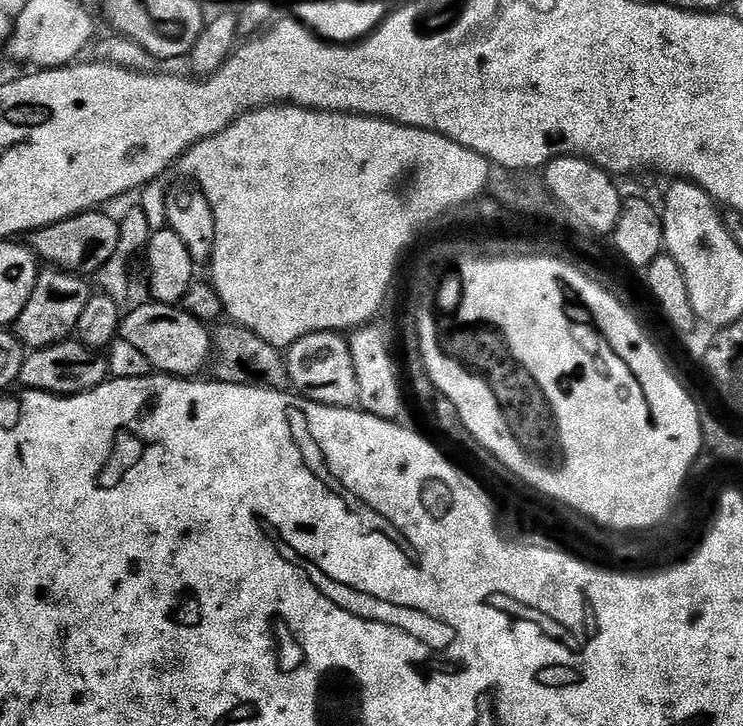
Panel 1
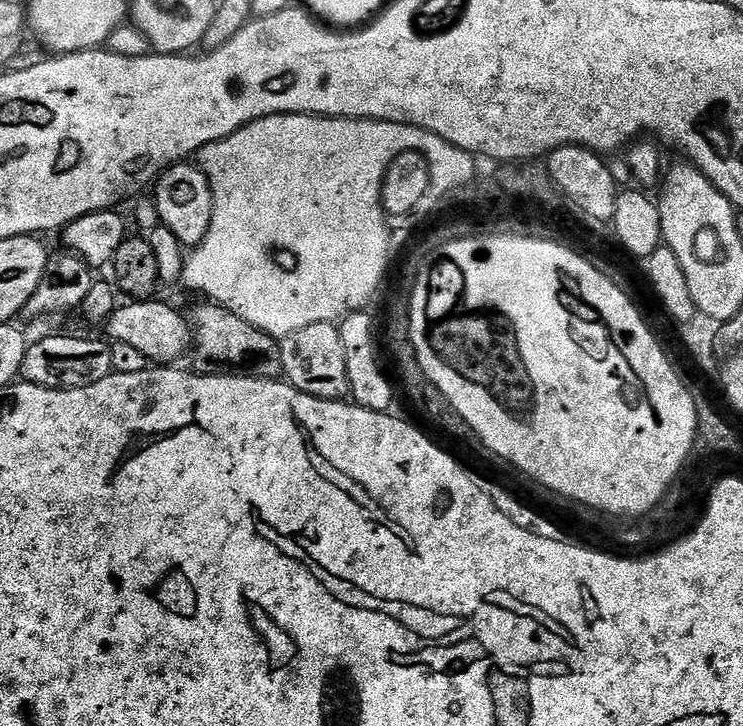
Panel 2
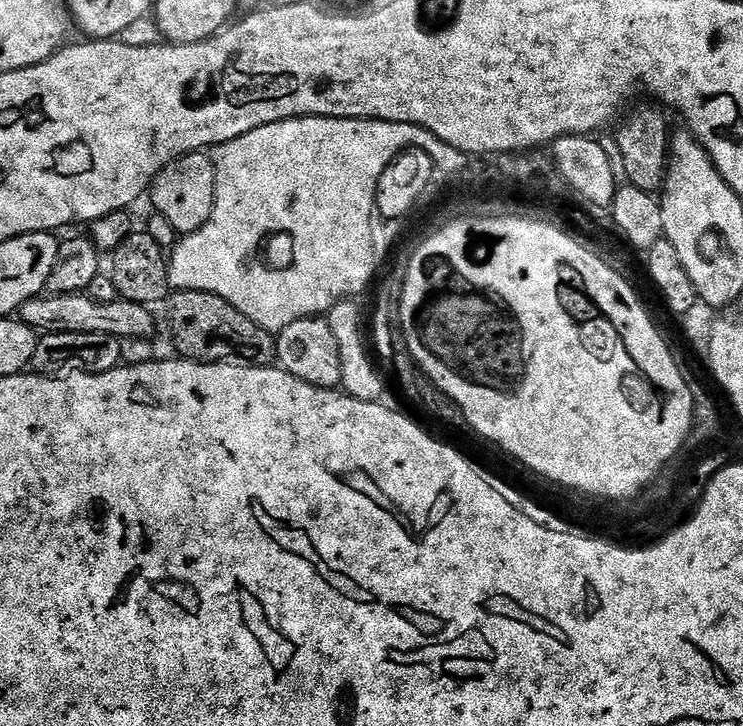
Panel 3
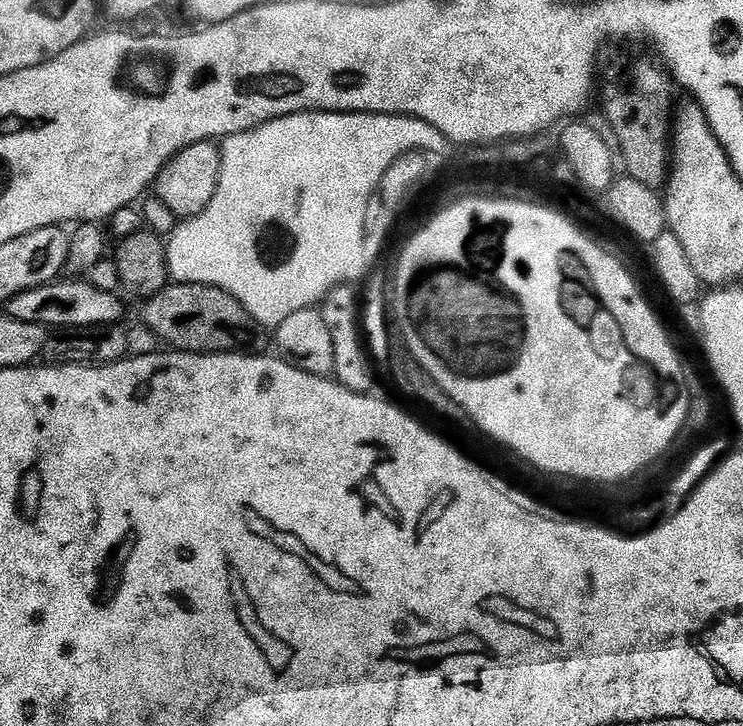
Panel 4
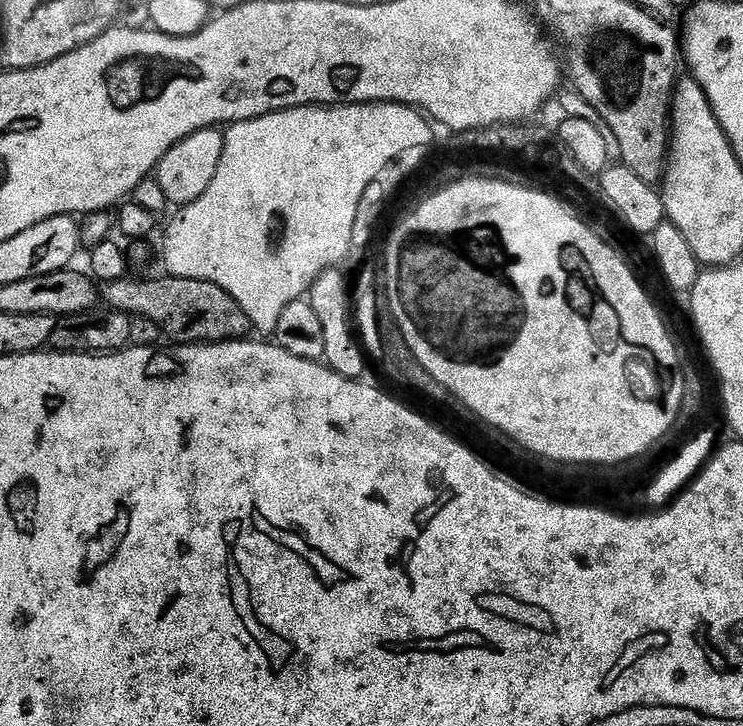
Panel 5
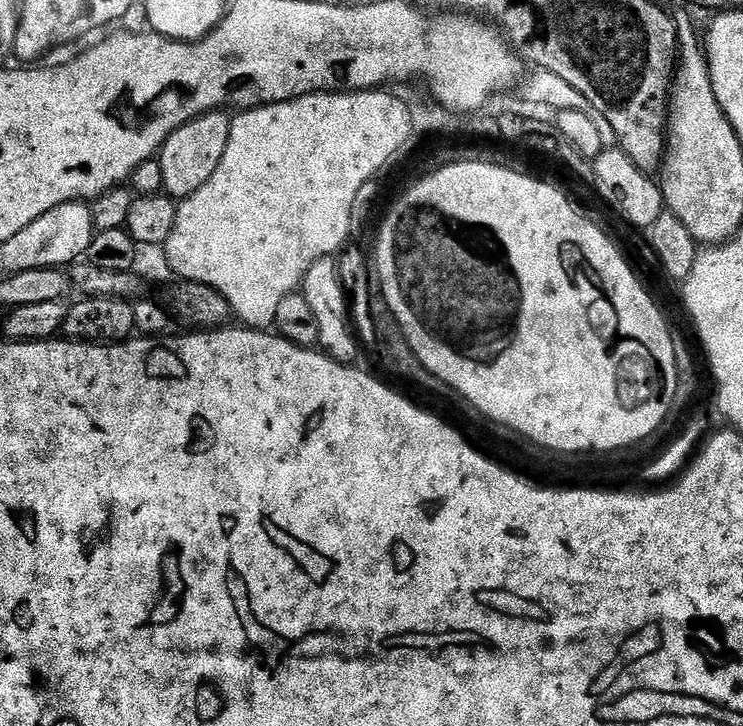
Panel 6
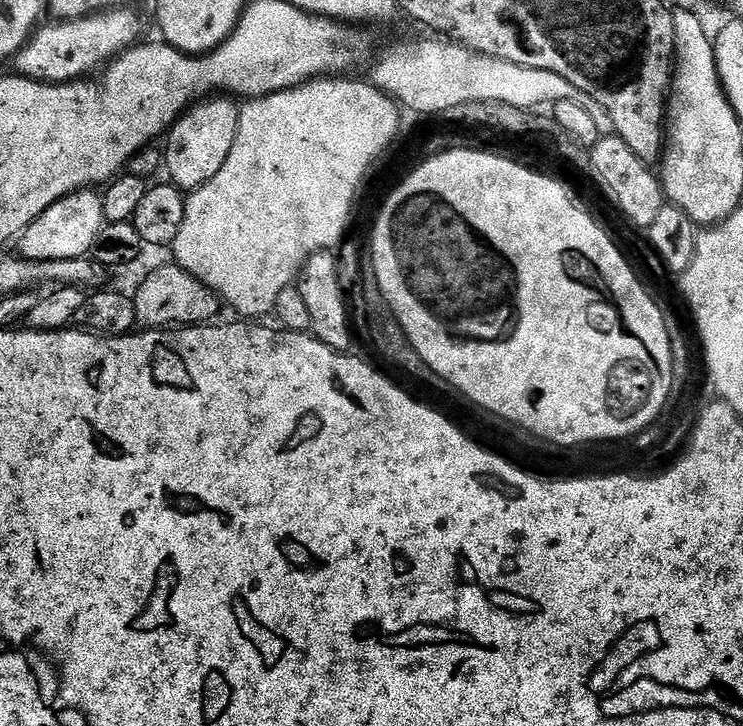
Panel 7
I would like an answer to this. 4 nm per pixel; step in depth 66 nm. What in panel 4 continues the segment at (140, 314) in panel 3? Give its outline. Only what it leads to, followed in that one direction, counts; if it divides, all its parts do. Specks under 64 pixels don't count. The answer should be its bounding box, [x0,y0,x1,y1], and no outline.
[6,278,125,330]

